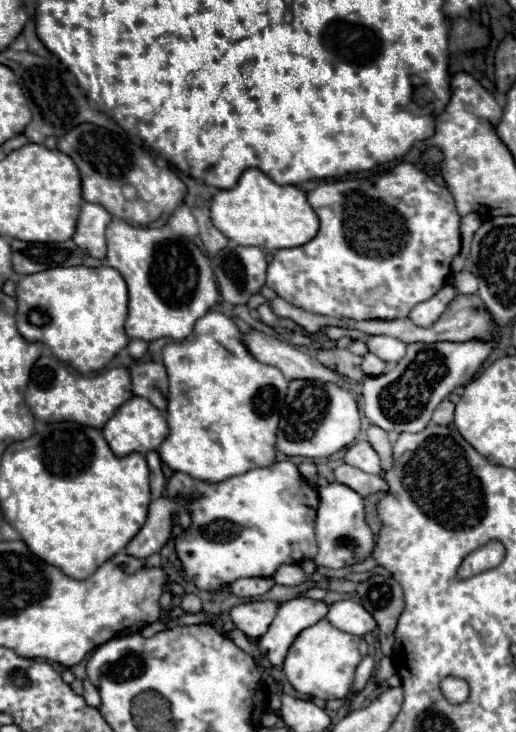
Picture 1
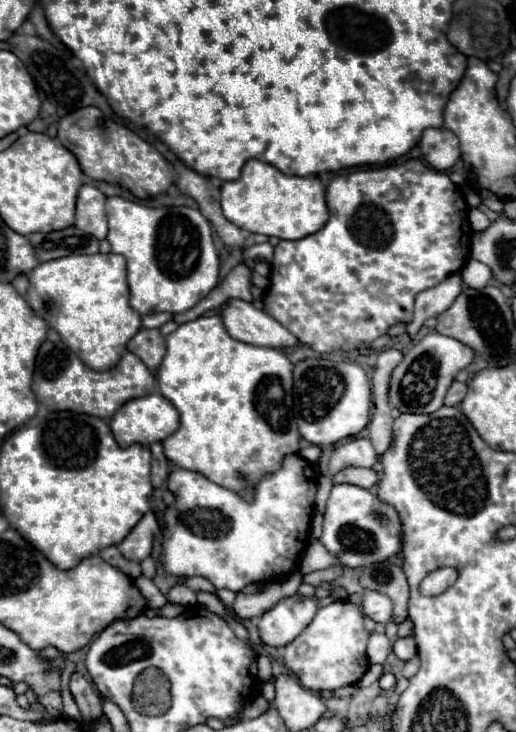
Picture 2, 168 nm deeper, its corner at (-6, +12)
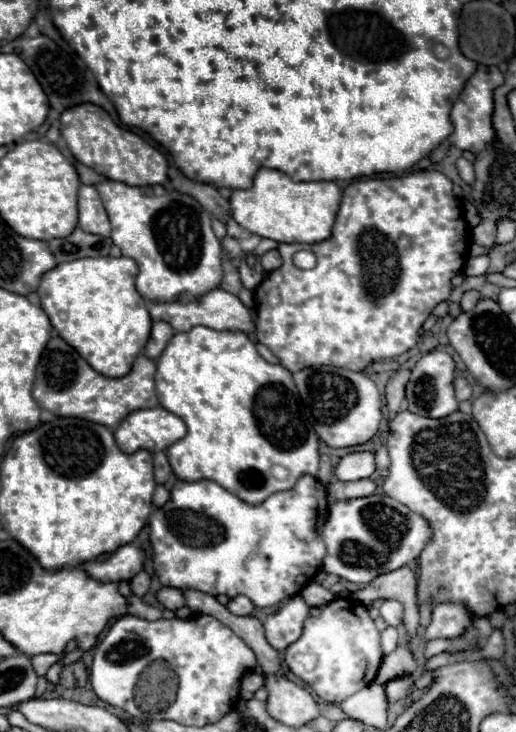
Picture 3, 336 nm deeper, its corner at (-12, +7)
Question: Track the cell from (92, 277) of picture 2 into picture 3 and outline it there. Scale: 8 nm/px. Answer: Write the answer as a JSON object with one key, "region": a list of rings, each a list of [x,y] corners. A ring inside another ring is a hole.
{"region":[[[86,257],[68,261],[68,265],[56,265],[42,275],[38,287],[42,309],[48,313],[52,327],[58,331],[58,335],[68,345],[72,345],[100,375],[106,377],[124,377],[130,371],[132,361],[138,353],[142,353],[152,329],[146,301],[134,287],[136,273],[138,265],[130,257]]]}

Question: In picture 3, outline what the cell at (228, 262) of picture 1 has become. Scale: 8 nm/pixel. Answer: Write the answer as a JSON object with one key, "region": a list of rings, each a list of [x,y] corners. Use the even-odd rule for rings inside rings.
{"region":[[[274,249],[274,251],[268,251],[266,255],[262,255],[260,257],[260,263],[262,263],[262,267],[264,267],[264,271],[274,271],[274,269],[278,269],[280,267],[280,253]]]}

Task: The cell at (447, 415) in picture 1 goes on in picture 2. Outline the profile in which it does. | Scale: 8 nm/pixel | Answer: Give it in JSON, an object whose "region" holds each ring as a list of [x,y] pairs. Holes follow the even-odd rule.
{"region":[[[454,380],[452,386],[450,386],[450,390],[448,390],[448,394],[446,394],[444,404],[446,404],[446,406],[458,406],[458,404],[462,402],[462,398],[466,396],[466,388],[468,388],[466,384]]]}

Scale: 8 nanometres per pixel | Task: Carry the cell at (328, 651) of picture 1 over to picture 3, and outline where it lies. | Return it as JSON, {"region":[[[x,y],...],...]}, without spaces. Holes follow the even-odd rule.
{"region":[[[334,599],[322,607],[322,613],[310,617],[302,637],[284,653],[284,663],[316,697],[328,703],[342,703],[362,687],[370,685],[380,667],[380,631],[360,601]]]}

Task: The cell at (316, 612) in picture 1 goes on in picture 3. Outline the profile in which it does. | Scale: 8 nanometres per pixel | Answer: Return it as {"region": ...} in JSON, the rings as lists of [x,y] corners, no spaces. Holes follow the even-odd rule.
{"region":[[[302,595],[290,597],[276,613],[270,613],[264,621],[266,639],[268,643],[284,651],[288,645],[292,645],[304,629],[304,621],[310,617],[310,605],[302,599]]]}

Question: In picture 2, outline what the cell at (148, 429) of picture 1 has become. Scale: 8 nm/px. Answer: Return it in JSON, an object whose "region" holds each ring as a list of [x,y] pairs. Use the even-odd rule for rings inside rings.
{"region":[[[150,394],[144,398],[134,398],[130,402],[126,402],[110,420],[110,430],[114,434],[114,438],[118,440],[118,444],[130,446],[130,444],[142,444],[142,446],[150,446],[154,442],[162,442],[164,438],[168,438],[170,434],[174,434],[178,430],[178,410],[160,394]]]}

